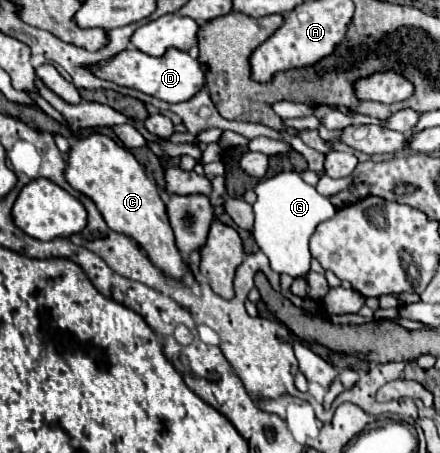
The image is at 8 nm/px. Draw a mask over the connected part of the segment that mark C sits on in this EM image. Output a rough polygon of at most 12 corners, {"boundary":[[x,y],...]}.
{"boundary":[[102,134],[78,138],[64,176],[164,274],[188,268],[156,182]]}

